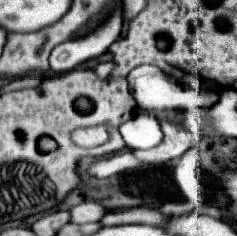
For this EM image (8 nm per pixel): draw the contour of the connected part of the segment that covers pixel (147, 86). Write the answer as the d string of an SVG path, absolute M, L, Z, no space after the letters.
M138 65L136 69L132 69L128 75L128 85L130 85L130 91L132 91L139 109L146 113L154 113L154 115L158 111L170 111L170 109L172 111L204 111L218 101L216 93L200 95L200 91L196 91L194 87L184 85L184 83L180 83L180 87L178 87L178 81L174 77L166 75L156 65Z

